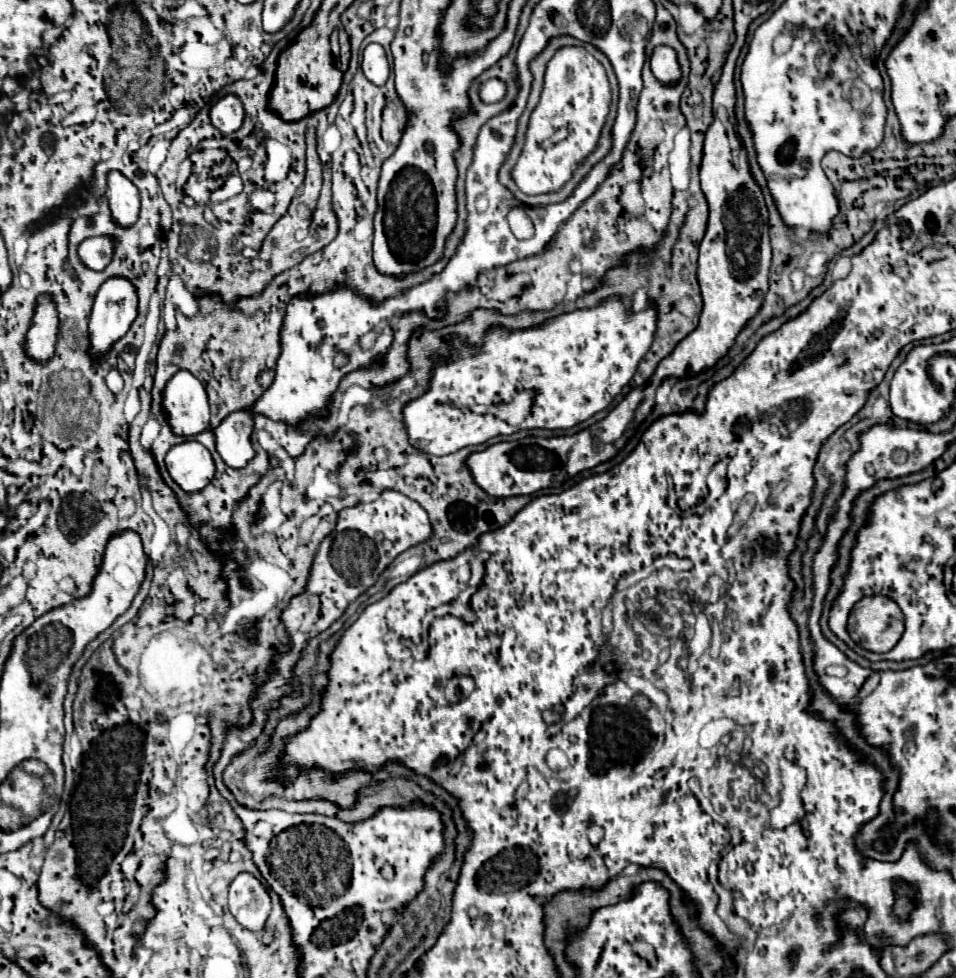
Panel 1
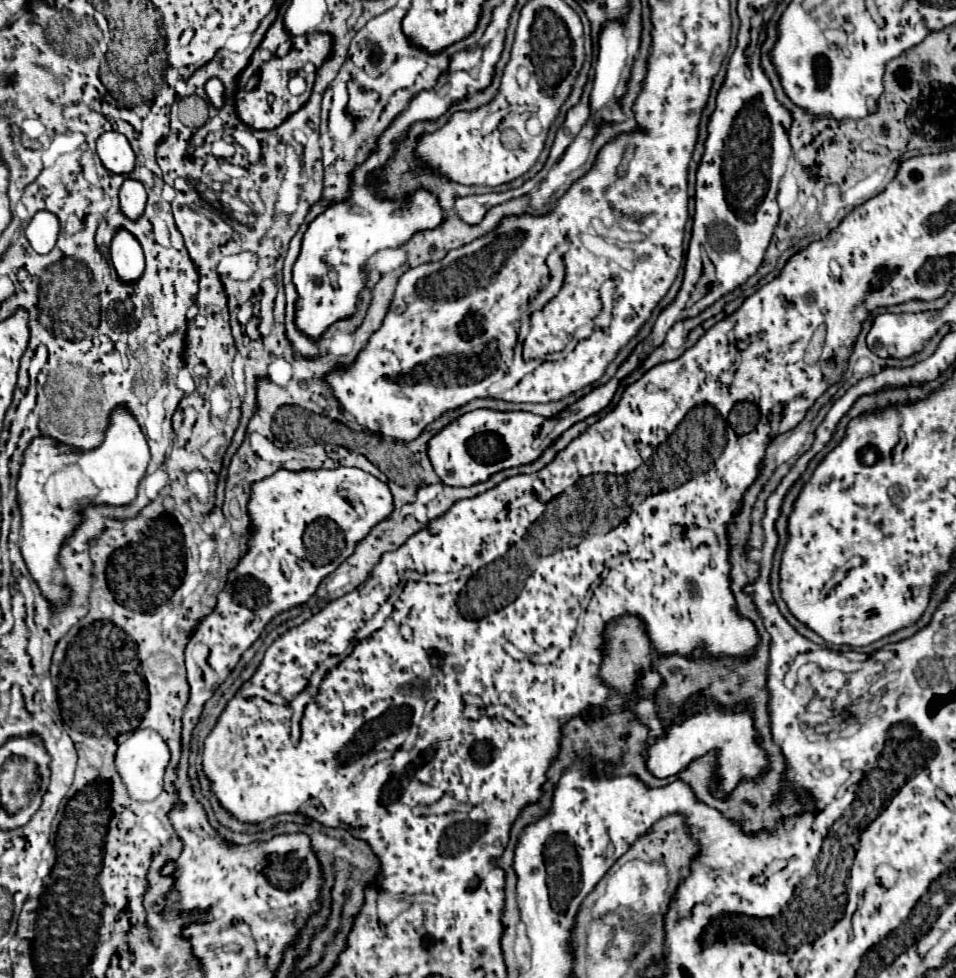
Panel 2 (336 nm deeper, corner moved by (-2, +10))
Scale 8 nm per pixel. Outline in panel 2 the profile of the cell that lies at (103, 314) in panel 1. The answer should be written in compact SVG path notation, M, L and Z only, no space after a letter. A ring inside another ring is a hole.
M118 228L110 244L112 264L124 282L134 282L144 270L144 252L140 242L124 228Z

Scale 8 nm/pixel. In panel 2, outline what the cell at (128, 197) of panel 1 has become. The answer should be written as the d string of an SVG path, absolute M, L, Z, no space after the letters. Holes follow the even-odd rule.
M104 132L96 140L96 152L102 164L114 174L128 174L134 170L134 150L120 132Z

